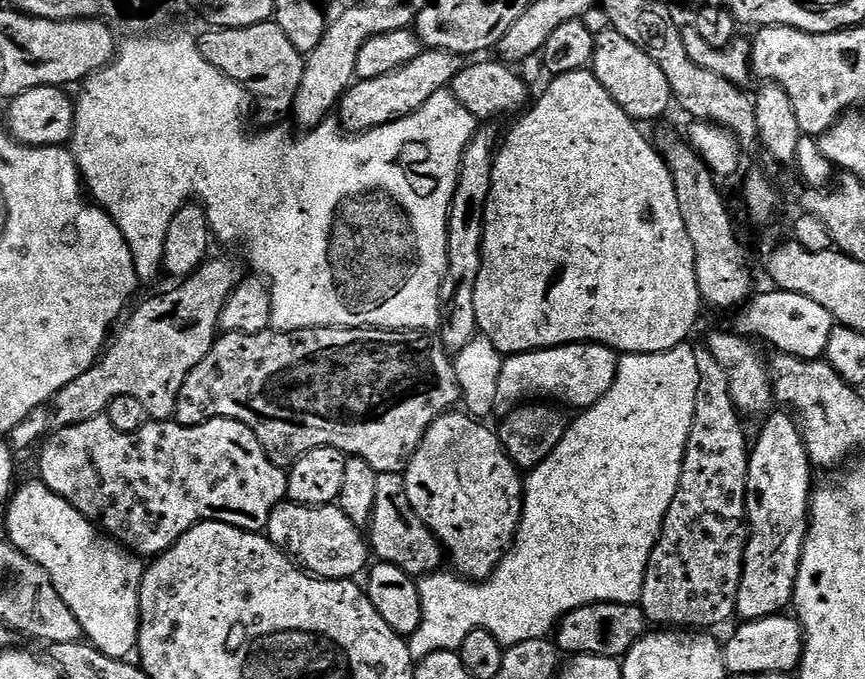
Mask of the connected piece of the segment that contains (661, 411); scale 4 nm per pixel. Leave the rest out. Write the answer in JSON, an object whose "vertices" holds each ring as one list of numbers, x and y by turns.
{"vertices":[[685,342,672,349,671,352,641,352,624,354,619,357,620,365,616,371,614,386,594,405,579,413,575,421,569,423,564,432,562,442,547,456,538,467,527,473,524,482,524,514,520,519,520,529,516,532,516,542,504,555,504,560,493,570,487,580,469,580,448,570,432,572,429,576,419,577,420,597,422,598,422,622,414,634,407,637,408,649,413,661,425,660,435,652,457,651,463,639,476,629,490,630,500,645,505,648,518,645,519,642,543,640,553,635,560,619,567,612,578,610,587,604,614,602,615,604,635,604,642,594,642,582,646,578,646,566,650,562,650,554,660,537,666,514,670,510,670,502,674,502,674,494,678,490,678,482,682,474,682,462,686,454,686,442,690,438,692,419,694,418,694,397,698,394,698,362,693,345]]}

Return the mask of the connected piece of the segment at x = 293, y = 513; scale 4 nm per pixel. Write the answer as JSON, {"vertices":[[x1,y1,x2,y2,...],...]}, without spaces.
{"vertices":[[291,502,282,503,272,511,266,529,274,547,292,557,305,572,322,580,352,580,369,567,370,540,360,532,363,532,361,525,350,522,336,504,311,508]]}

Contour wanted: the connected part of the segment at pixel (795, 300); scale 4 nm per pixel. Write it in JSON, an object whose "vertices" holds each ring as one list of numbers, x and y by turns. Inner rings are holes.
{"vertices":[[771,290,753,295,748,303,735,313,734,332,742,337,761,336,768,344,773,344,776,352,785,352,788,356,797,356,803,360,819,360,825,355,827,343,834,321,826,306,818,306,811,298,793,292]]}

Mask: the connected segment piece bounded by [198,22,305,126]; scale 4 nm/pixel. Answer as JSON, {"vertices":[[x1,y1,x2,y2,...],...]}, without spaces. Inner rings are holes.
{"vertices":[[265,22,245,28,212,28,204,37,199,37,198,47,202,58,206,58,206,62,210,62,210,66,222,70,222,74,226,74,248,91,255,111,256,108,260,111,260,120,264,123,261,125,275,125,283,116,287,117,291,113,294,98,298,94,298,86,302,86,305,57,298,50,294,50,290,38,286,38,286,34,282,34,282,30,276,23]]}

